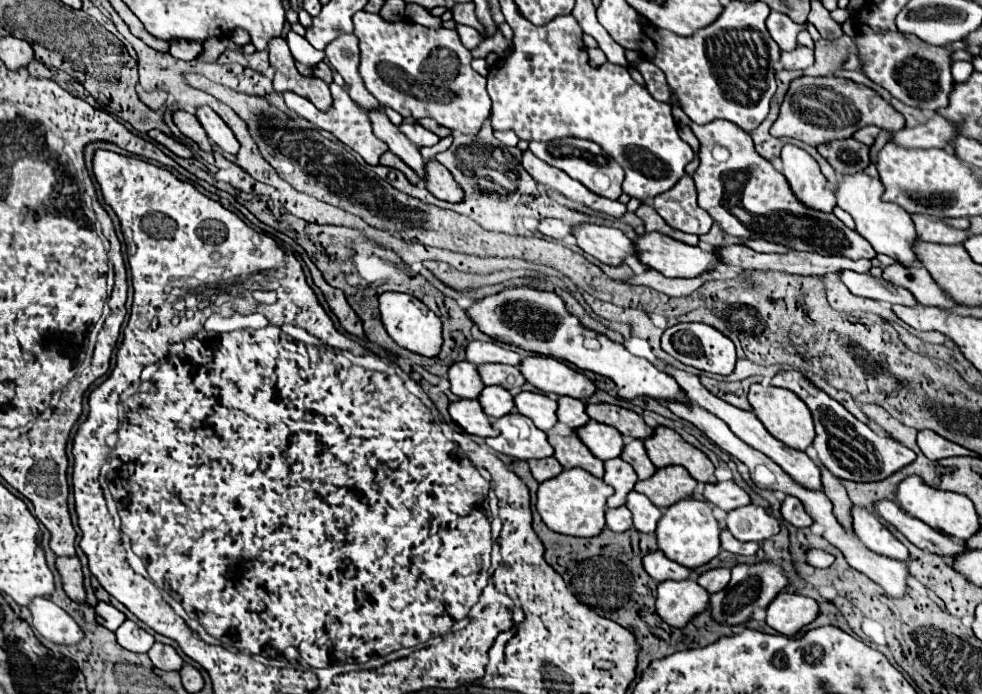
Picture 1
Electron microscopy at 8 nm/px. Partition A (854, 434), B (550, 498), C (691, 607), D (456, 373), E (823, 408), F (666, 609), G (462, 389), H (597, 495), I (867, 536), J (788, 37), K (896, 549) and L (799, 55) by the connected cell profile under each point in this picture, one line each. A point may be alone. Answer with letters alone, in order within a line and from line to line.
A E
B H
C F
D G
I K
J
L

